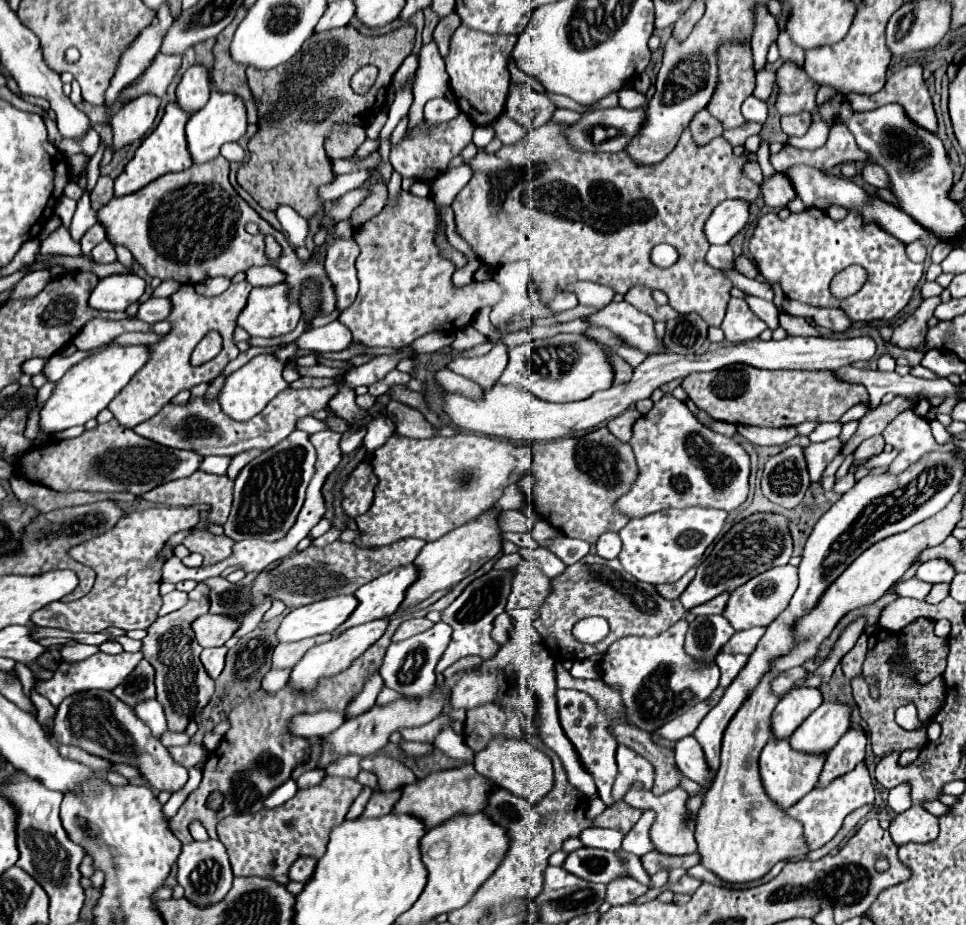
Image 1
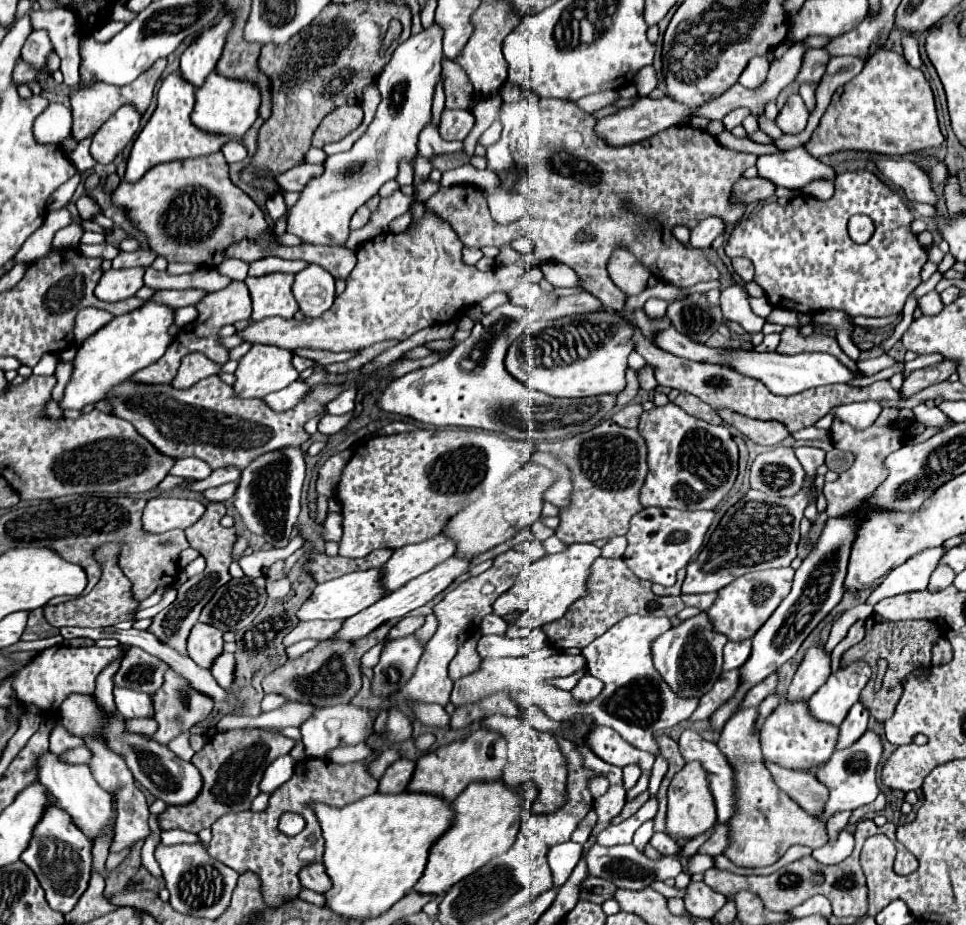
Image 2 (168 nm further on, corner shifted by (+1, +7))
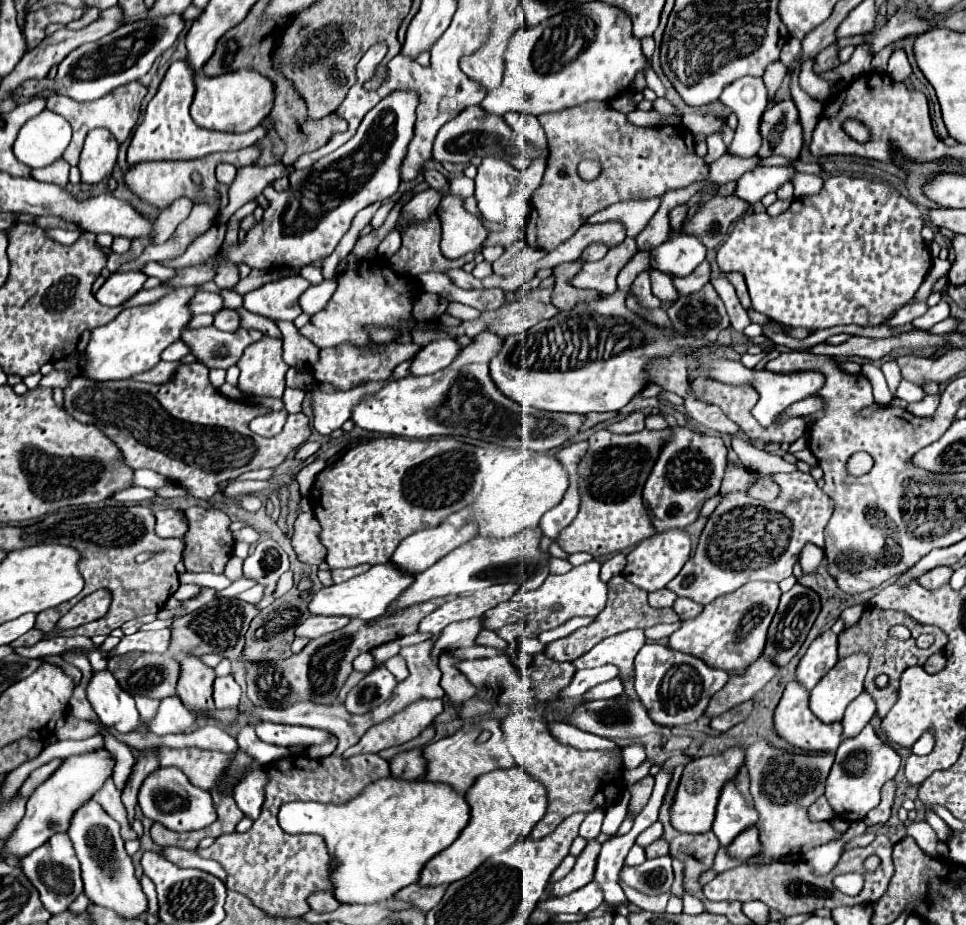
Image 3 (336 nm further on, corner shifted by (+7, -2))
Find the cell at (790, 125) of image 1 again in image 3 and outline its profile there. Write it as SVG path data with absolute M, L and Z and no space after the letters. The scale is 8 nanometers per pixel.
M783 100L765 110L761 118L763 146L759 150L761 158L779 154L785 158L799 158L803 148L799 112L791 100Z

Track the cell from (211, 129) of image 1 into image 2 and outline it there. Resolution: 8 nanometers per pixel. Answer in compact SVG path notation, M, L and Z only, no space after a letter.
M209 73L207 81L197 87L195 93L195 109L191 113L191 121L209 133L223 133L235 139L241 139L245 135L245 131L255 123L255 119L259 117L259 105L261 105L261 93L259 87L251 81L237 81L237 79L229 79L223 77L219 73Z

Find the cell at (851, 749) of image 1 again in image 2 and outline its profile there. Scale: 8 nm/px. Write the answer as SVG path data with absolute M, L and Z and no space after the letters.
M857 701L853 705L853 709L847 713L845 721L841 723L837 749L845 749L845 747L853 745L867 731L867 725L869 725L869 711L865 709L865 705L861 701Z

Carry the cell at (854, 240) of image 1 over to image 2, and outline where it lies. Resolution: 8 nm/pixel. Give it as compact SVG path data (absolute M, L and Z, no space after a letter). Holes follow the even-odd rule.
M859 169L859 171L845 171L845 173L839 173L835 177L835 195L827 201L821 201L821 199L815 199L811 195L799 195L799 197L793 197L785 207L779 205L777 201L771 201L767 205L763 205L763 209L755 215L755 217L749 217L749 219L741 219L735 229L731 231L729 235L729 241L725 245L725 255L727 257L747 257L753 265L755 265L755 283L765 291L767 295L767 301L773 305L773 307L781 307L781 309L791 309L791 311L797 311L797 313L807 313L807 315L813 315L813 313L819 313L819 311L825 311L825 309L837 309L837 311L843 311L847 315L861 315L865 313L865 317L889 317L889 315L897 315L903 311L903 305L905 305L905 299L911 295L911 291L921 283L921 269L923 265L927 263L927 251L925 247L919 245L917 241L917 235L911 231L911 221L915 221L915 215L911 211L911 207L905 203L905 199L895 193L889 185L885 185L877 175L873 175L871 171L865 171L865 169ZM855 213L861 213L861 215L869 215L875 223L875 233L873 237L865 243L865 245L857 245L851 241L849 233L847 233L847 221L851 215Z

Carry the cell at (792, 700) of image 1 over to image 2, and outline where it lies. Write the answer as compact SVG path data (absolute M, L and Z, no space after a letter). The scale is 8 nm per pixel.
M809 647L789 685L789 701L809 699L831 675L831 655L823 647Z

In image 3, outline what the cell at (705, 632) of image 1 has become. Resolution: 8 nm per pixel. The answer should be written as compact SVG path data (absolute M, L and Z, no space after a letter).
M647 642L635 658L635 692L649 716L665 726L695 722L705 712L709 698L725 686L727 678L729 674L725 670L705 666L701 658L679 654L679 650L669 650L669 646L659 642Z

